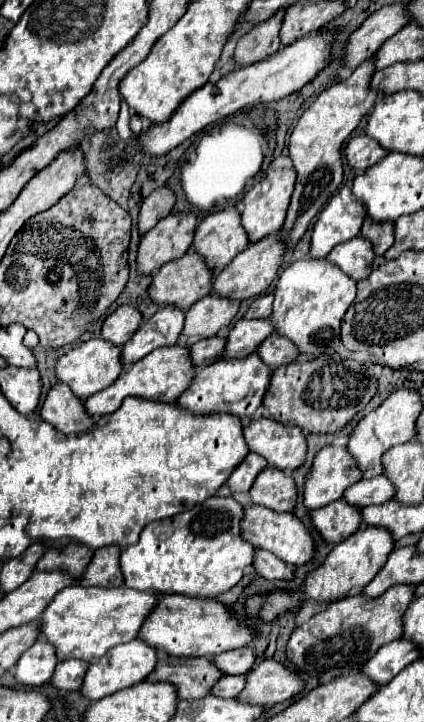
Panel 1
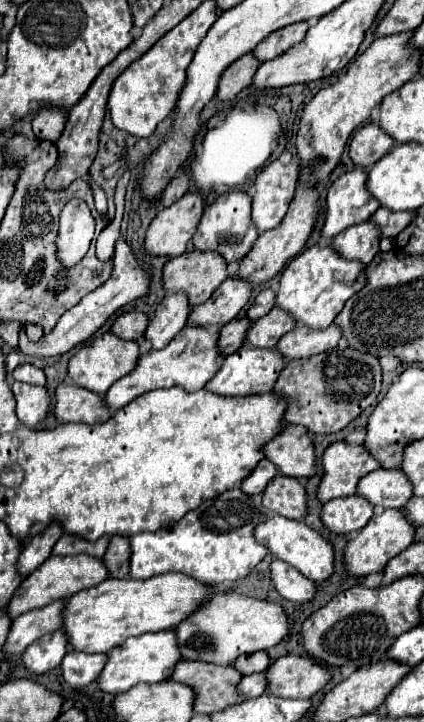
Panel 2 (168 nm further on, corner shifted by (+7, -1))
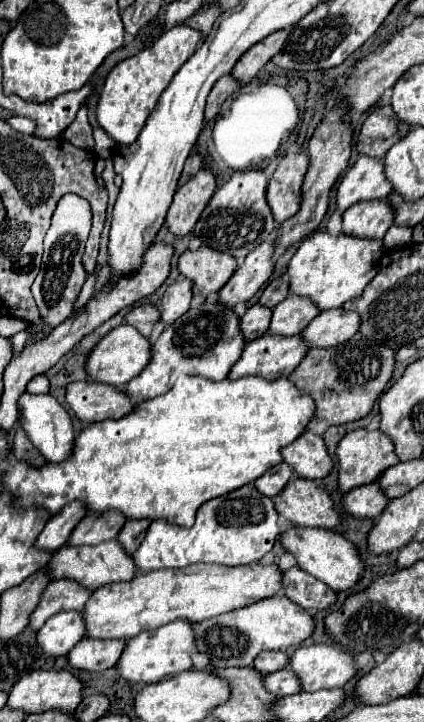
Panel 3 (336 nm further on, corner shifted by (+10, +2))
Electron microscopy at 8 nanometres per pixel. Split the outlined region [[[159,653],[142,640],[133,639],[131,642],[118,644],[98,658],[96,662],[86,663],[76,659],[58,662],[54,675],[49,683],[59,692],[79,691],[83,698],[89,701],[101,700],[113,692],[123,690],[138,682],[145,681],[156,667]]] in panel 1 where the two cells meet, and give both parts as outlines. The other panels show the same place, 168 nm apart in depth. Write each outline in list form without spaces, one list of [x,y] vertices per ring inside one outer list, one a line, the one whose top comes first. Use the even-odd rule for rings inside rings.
[[[133,639],[131,642],[118,644],[98,658],[96,662],[89,663],[85,675],[83,675],[82,687],[79,693],[89,701],[101,700],[105,696],[110,696],[113,692],[123,690],[138,682],[145,681],[147,676],[156,667],[159,653],[142,640]]]
[[[71,659],[58,662],[49,683],[59,692],[79,691],[89,663]]]

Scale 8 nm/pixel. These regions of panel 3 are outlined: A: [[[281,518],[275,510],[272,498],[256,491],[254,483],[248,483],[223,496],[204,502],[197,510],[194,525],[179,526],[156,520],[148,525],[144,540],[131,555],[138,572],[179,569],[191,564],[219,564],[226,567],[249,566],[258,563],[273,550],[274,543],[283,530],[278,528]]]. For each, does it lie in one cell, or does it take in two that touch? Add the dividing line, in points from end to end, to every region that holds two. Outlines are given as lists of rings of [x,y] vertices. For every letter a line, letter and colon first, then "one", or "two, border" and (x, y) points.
A: one

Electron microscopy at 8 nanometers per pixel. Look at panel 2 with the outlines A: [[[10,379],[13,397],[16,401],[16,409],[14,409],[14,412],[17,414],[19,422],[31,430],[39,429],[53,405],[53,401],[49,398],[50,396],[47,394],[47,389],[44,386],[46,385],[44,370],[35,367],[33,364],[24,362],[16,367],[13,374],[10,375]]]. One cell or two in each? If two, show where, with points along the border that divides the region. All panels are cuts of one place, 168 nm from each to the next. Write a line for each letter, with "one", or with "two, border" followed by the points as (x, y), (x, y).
A: two, border (11, 381), (27, 383), (43, 386)

